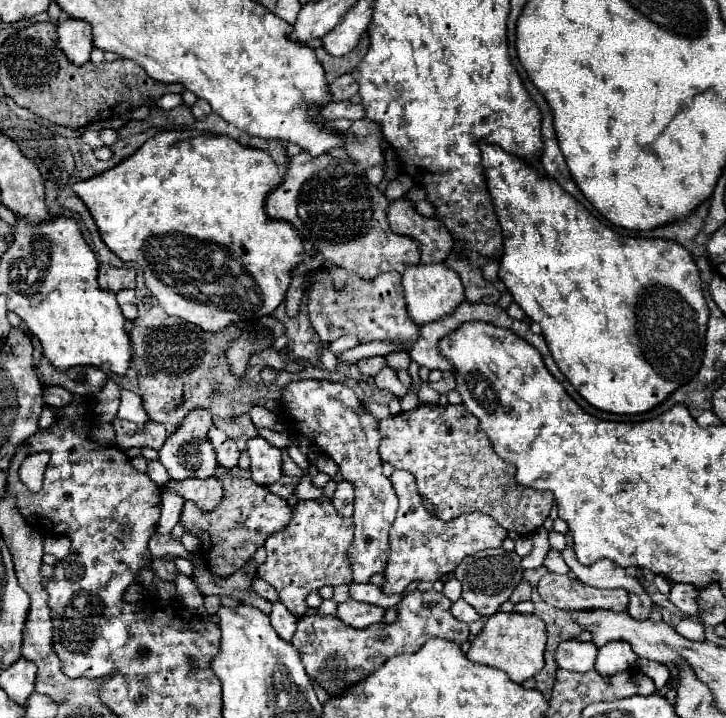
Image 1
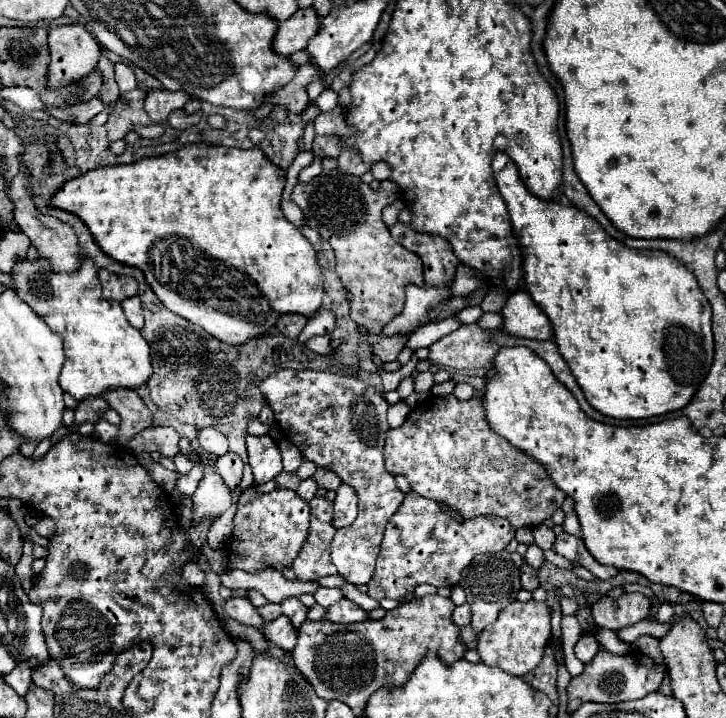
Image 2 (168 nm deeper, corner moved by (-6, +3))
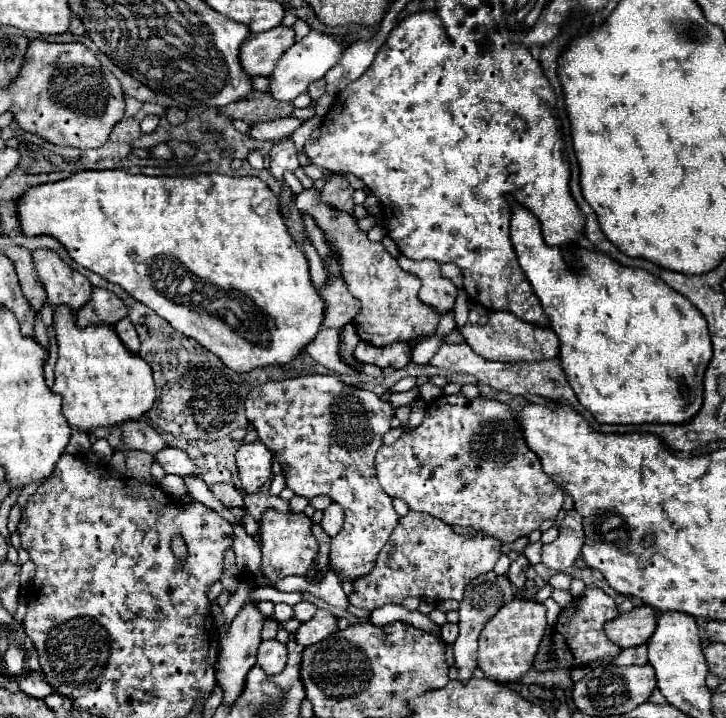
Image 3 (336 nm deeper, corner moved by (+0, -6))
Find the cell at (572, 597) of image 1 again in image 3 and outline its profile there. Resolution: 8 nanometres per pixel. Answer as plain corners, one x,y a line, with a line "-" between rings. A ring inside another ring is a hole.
638,606
630,612
618,614
604,624
606,636
620,648
644,644
656,630
656,616
650,606

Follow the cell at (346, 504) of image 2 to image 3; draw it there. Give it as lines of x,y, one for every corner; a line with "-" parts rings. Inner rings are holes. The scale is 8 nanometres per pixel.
330,504
326,510
324,510
324,518
322,518
322,528
328,536
336,536
344,524
344,512
338,504

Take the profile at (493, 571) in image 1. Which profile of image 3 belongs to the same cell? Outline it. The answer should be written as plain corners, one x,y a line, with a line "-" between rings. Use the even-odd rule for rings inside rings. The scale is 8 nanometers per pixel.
486,572
486,576
478,576
478,580
470,580
470,584
466,586
464,598
460,602
460,634
458,640
454,642
454,658
456,658
456,666
460,668
460,680
466,682
468,678
472,678
472,670
476,668
476,648
478,648
478,636
484,628
484,624
510,600
514,600
514,588
508,580
508,576
500,576
496,572

